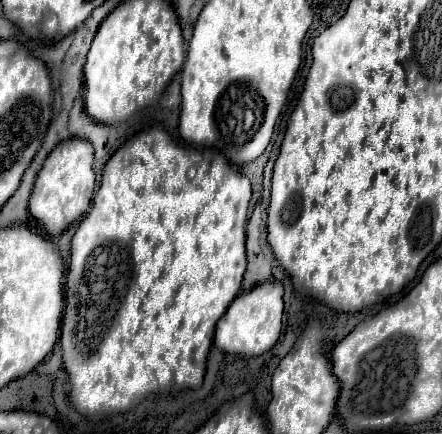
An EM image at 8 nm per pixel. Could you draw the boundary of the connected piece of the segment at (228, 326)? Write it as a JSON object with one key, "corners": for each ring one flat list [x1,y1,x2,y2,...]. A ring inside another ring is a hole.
{"corners":[[262,282,258,288,236,296,230,304,222,320,216,324,214,346,228,354,242,354,242,356,260,356,270,350,282,330,282,312,284,312,284,288,280,282]]}

